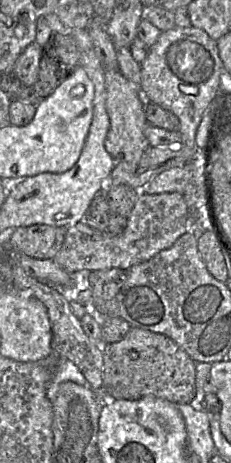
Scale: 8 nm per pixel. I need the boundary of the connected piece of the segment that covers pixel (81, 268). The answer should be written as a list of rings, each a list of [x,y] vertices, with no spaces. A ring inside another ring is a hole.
[[[140,193],[127,217],[127,227],[122,234],[109,235],[80,221],[66,229],[63,245],[54,261],[70,274],[86,275],[91,271],[111,268],[128,270],[170,248],[188,232],[188,213],[188,207],[180,193]]]

